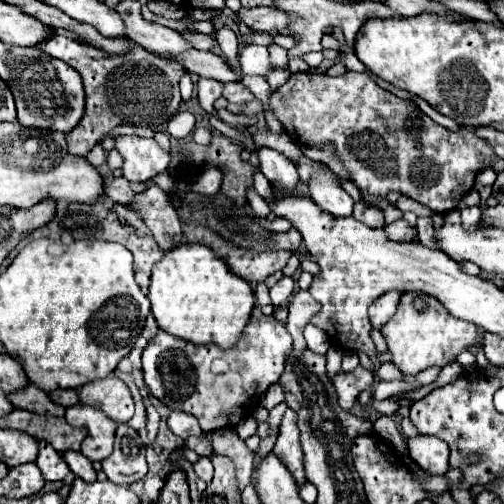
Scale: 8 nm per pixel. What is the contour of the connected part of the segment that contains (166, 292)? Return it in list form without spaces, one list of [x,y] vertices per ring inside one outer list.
[[[182,243],[162,255],[152,269],[148,299],[160,329],[196,345],[214,343],[222,349],[234,347],[254,307],[254,291],[246,279],[232,273],[226,259],[202,243]]]

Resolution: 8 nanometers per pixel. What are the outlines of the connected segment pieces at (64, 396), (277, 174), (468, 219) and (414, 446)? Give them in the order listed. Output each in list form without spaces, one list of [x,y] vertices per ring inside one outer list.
[[[56,389],[50,393],[50,399],[62,407],[72,407],[78,403],[78,393],[74,389]]]
[[[260,147],[258,159],[260,159],[260,171],[266,175],[266,179],[272,183],[276,191],[282,191],[282,193],[296,191],[300,177],[294,163],[288,157],[284,157],[282,153],[270,147]]]
[[[466,207],[462,209],[462,225],[464,229],[478,229],[478,221],[480,221],[480,207]]]
[[[416,435],[408,439],[410,457],[428,473],[432,475],[444,475],[448,467],[448,445],[440,437],[430,435]]]

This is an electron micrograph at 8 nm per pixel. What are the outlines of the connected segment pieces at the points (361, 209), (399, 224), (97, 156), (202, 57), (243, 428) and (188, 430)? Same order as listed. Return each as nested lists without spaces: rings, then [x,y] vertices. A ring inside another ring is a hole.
[[[362,201],[354,203],[354,219],[362,221],[364,225],[374,227],[374,229],[384,227],[384,215],[382,215],[382,209],[378,209],[378,207],[370,207],[370,205],[362,203]]]
[[[398,219],[392,225],[386,225],[384,231],[392,241],[414,241],[416,237],[416,229],[410,227],[404,219]]]
[[[96,145],[88,155],[86,155],[86,161],[94,167],[100,167],[102,163],[106,163],[106,151],[102,149],[102,145]]]
[[[190,49],[190,53],[186,53],[186,57],[166,57],[166,59],[178,61],[186,71],[196,73],[198,77],[212,77],[222,83],[240,81],[240,77],[232,71],[232,67],[220,55],[216,55],[212,51]]]
[[[248,417],[242,420],[238,427],[236,427],[236,432],[241,440],[245,441],[248,437],[251,437],[257,431],[257,421],[252,417]]]
[[[172,411],[170,417],[168,417],[168,427],[174,435],[182,437],[182,439],[188,439],[192,435],[200,435],[202,429],[196,421],[194,415],[190,413],[184,413],[184,411]]]

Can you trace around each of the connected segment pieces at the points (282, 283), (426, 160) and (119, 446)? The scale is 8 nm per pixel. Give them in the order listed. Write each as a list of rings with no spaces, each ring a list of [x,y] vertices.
[[[282,277],[272,289],[270,289],[270,297],[272,297],[272,305],[280,307],[284,303],[288,303],[288,299],[294,293],[294,279],[292,277]]]
[[[348,71],[340,77],[330,77],[326,73],[292,73],[290,79],[272,93],[270,109],[276,113],[284,131],[300,145],[320,145],[334,143],[338,157],[350,171],[354,185],[370,195],[386,197],[390,191],[408,195],[410,199],[428,205],[436,213],[452,211],[460,199],[474,187],[476,175],[480,171],[480,155],[494,157],[492,147],[470,131],[460,133],[448,131],[424,115],[412,101],[404,101],[390,91],[378,87],[366,73]]]
[[[118,425],[114,451],[102,461],[102,469],[106,477],[118,485],[130,485],[146,477],[148,463],[144,457],[144,443],[132,427]]]

